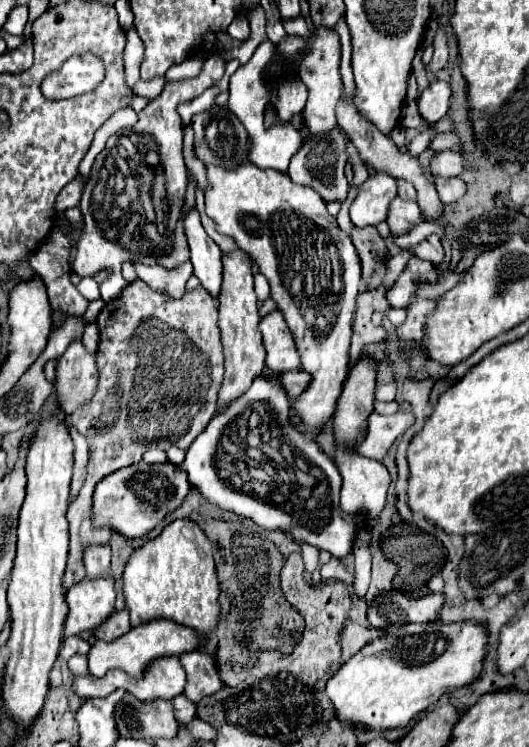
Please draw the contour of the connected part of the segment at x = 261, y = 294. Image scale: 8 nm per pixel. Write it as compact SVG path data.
M260 272L254 274L254 286L256 286L256 296L258 296L258 300L264 302L264 300L270 296L270 292L268 292L268 282L266 282L266 278L264 278Z

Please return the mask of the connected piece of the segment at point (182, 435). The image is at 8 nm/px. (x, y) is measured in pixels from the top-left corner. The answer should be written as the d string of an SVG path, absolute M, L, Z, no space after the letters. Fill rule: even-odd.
M132 282L124 288L120 298L108 302L96 320L100 328L100 344L96 352L98 366L98 390L94 402L72 416L74 428L86 438L90 448L90 460L86 468L86 480L78 498L68 506L68 532L70 532L70 552L68 562L84 562L84 550L92 544L110 542L108 528L94 528L90 524L90 502L94 486L106 476L124 466L140 462L144 452L156 444L160 450L168 450L170 444L186 450L200 432L204 432L208 420L216 412L218 390L224 374L224 358L218 330L218 302L210 300L210 294L198 286L196 290L184 294L178 300L152 292L144 282Z

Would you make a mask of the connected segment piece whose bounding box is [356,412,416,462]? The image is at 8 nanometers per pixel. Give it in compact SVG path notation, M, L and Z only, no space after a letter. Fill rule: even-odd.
M404 412L392 416L372 414L368 418L368 436L360 444L360 448L356 448L356 452L360 452L366 458L382 462L390 446L396 442L396 438L400 438L410 426L414 426L414 420L416 420L414 414L404 414Z

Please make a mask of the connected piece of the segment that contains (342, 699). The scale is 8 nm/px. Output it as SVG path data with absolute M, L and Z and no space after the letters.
M472 620L454 624L434 622L432 626L394 628L390 632L384 632L378 640L366 644L356 656L352 656L326 684L326 696L332 700L336 714L342 722L354 722L374 730L404 728L418 712L436 704L440 696L456 688L464 688L480 676L488 640L488 630Z

